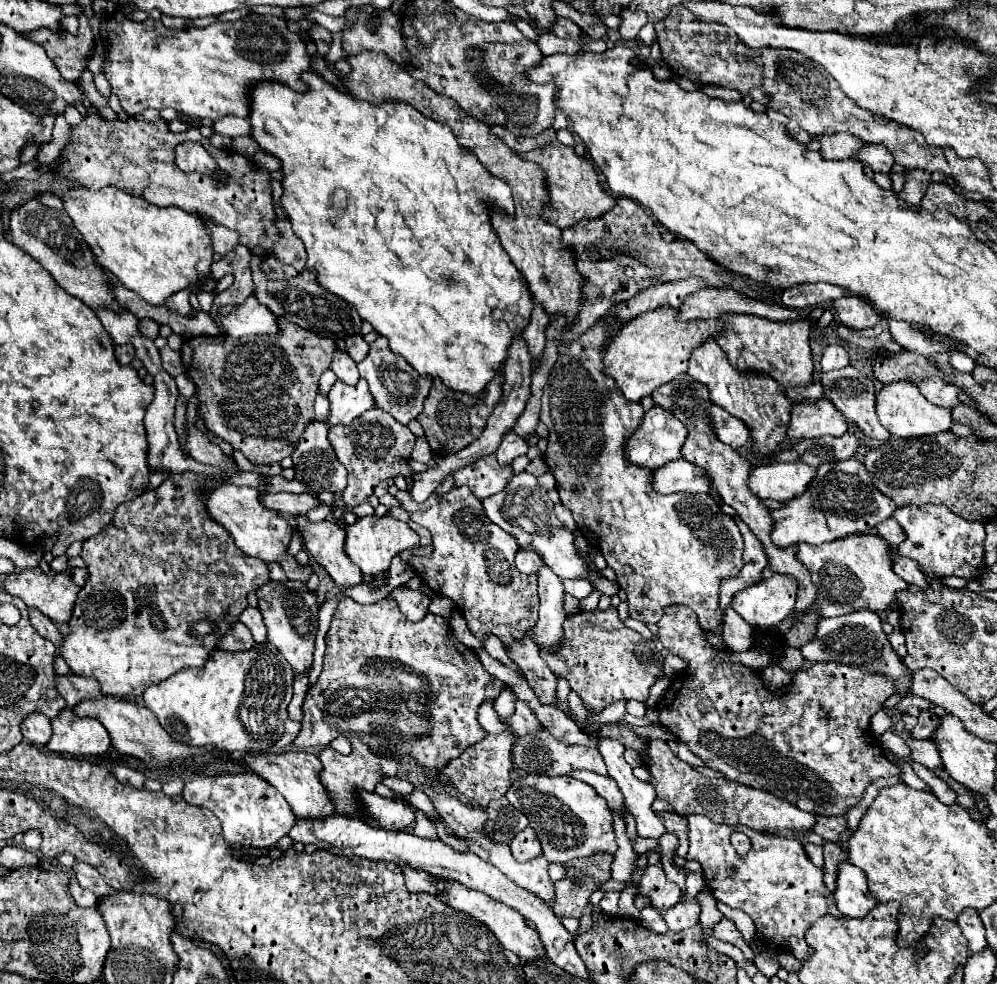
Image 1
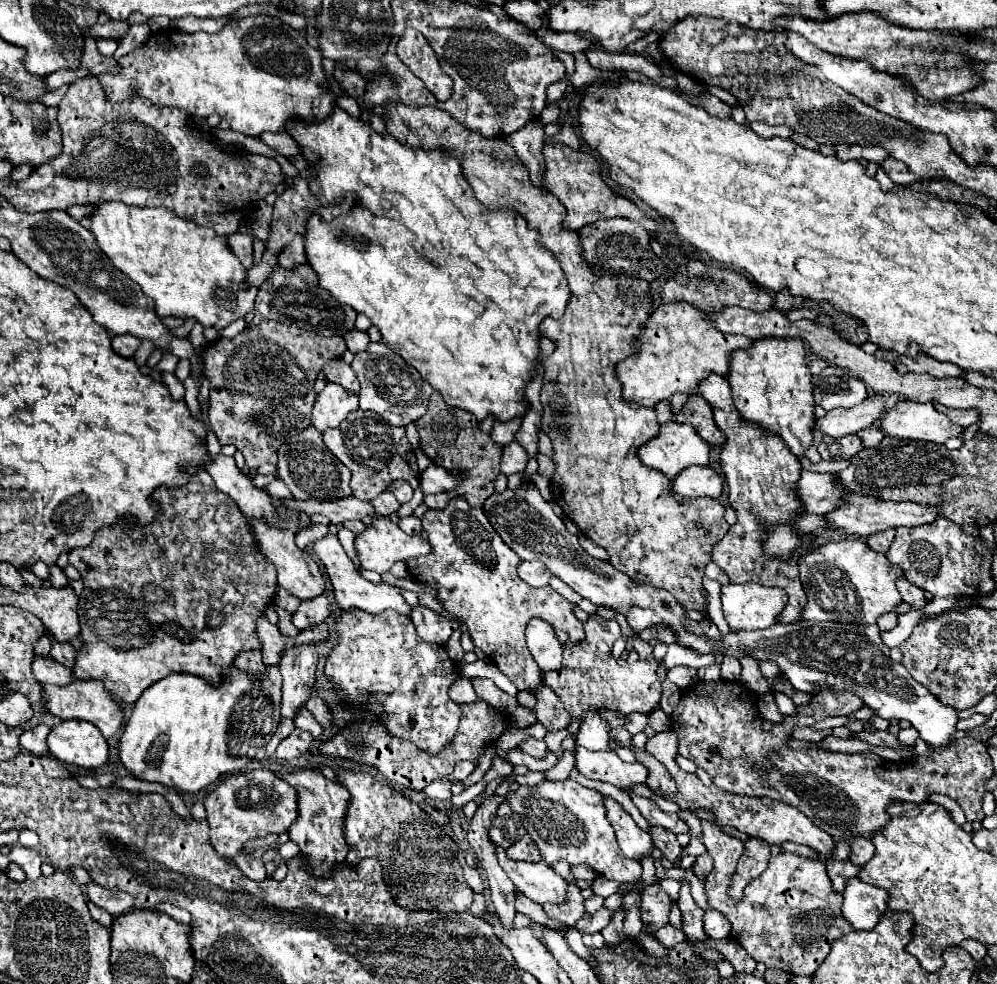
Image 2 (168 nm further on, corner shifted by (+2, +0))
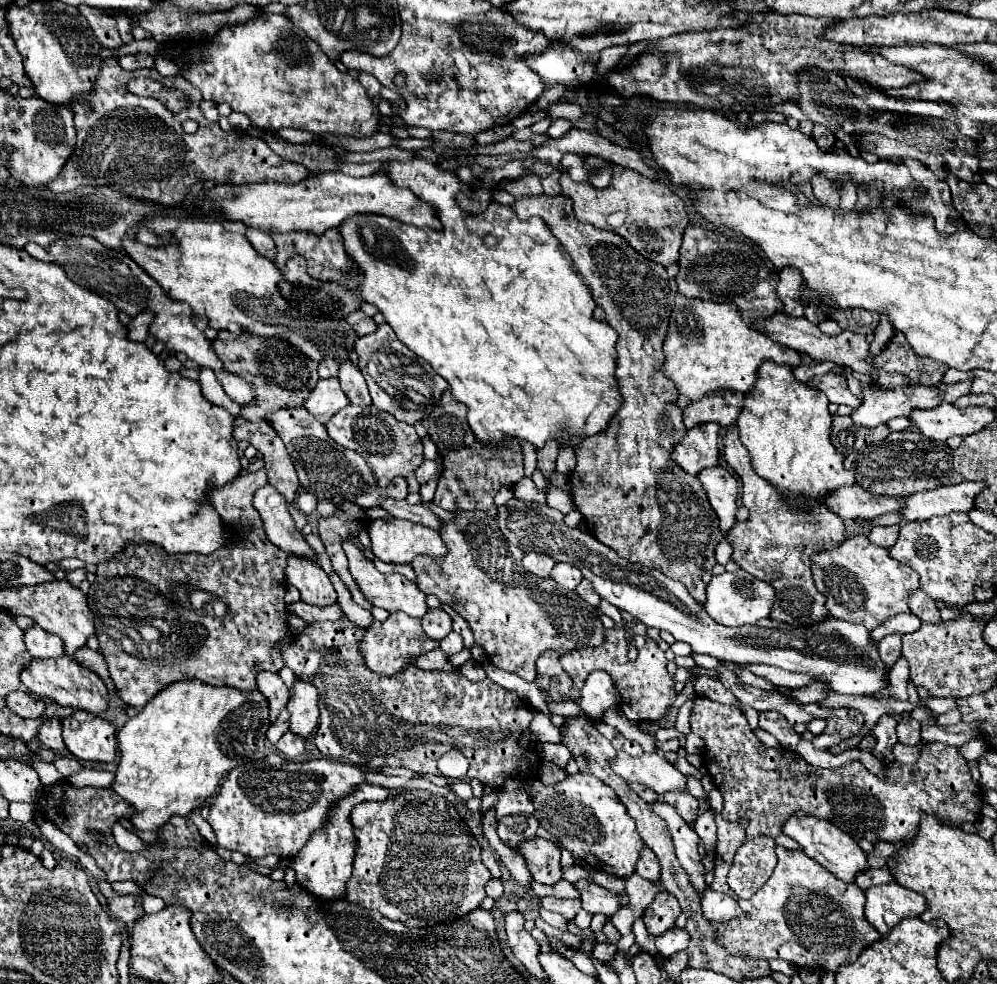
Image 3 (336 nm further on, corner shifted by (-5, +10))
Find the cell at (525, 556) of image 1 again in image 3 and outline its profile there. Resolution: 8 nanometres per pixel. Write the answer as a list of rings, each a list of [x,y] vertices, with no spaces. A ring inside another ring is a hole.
[[[526,553],[524,555],[524,569],[538,575],[538,577],[550,577],[554,563],[556,561],[544,553]]]

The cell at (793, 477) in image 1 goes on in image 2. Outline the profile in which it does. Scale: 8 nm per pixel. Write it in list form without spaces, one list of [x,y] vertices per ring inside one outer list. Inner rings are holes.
[[[803,469],[799,477],[799,499],[803,499],[803,507],[815,515],[839,507],[841,491],[835,487],[835,475]]]

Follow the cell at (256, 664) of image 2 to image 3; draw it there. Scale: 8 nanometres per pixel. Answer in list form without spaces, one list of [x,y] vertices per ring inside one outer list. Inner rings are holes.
[[[268,671],[258,673],[258,687],[260,687],[260,693],[266,697],[268,707],[270,707],[268,721],[274,723],[276,717],[278,717],[278,713],[286,707],[290,691],[286,689],[286,685],[282,683],[282,679],[278,675],[268,673]]]

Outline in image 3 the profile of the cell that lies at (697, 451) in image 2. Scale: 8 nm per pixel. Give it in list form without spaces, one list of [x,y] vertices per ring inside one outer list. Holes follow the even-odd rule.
[[[702,423],[686,433],[682,443],[678,443],[672,451],[672,459],[686,473],[698,475],[706,467],[716,467],[720,459],[718,449],[720,425]]]

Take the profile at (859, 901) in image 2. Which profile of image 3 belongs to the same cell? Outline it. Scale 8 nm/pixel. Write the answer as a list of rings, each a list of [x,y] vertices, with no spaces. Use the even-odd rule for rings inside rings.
[[[898,883],[876,885],[864,893],[864,915],[868,923],[884,937],[894,929],[894,925],[898,925],[898,921],[920,917],[926,911],[926,901],[920,893],[914,893]]]

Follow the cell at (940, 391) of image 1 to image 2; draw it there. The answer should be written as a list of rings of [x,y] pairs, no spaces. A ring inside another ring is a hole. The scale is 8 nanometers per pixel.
[[[937,403],[937,407],[953,421],[953,423],[957,423],[957,425],[961,425],[961,427],[967,427],[967,425],[973,425],[975,423],[975,411],[957,411],[957,409],[947,409],[947,407],[943,407],[943,405],[939,405]]]

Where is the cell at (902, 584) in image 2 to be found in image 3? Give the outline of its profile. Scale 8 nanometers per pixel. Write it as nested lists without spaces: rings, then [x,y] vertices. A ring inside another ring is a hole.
[[[920,589],[910,597],[910,611],[914,615],[918,615],[918,619],[922,619],[924,623],[938,623],[940,621],[940,613],[938,607],[932,599],[928,599],[926,593],[922,593]]]

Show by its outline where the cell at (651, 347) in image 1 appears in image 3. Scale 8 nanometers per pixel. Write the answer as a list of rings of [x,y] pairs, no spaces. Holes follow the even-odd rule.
[[[680,293],[674,299],[676,307],[670,315],[668,337],[664,341],[666,363],[662,369],[674,381],[680,395],[696,401],[716,389],[736,389],[748,393],[754,389],[758,369],[764,361],[790,367],[798,367],[802,363],[794,349],[776,345],[776,341],[764,333],[756,333],[756,329],[748,327],[734,305],[690,299]]]

